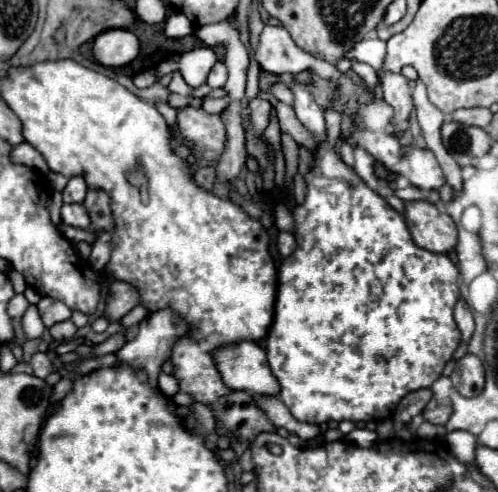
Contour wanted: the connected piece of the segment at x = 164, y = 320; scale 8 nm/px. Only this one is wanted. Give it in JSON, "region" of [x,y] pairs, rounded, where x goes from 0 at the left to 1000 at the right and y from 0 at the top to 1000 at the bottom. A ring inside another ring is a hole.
{"region":[[[325,628],[325,632],[301,636],[301,640],[293,644],[293,652],[281,657],[281,673],[277,673],[273,689],[261,693],[261,697],[253,697],[253,701],[233,717],[237,738],[257,742],[257,746],[269,750],[269,754],[293,758],[297,783],[301,783],[313,799],[321,799],[321,795],[317,795],[317,758],[321,758],[321,746],[325,746],[325,738],[341,726],[341,713],[345,713],[345,701],[349,701],[353,685],[365,685],[373,673],[378,673],[378,657],[361,652],[361,644],[353,644],[341,628]]]}

